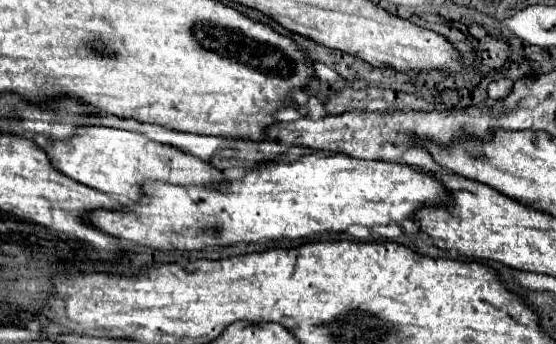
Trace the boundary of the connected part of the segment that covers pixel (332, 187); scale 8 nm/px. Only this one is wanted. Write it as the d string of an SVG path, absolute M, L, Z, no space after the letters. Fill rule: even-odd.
M316 152L310 156L304 156L300 160L288 162L288 164L270 164L270 166L258 166L256 170L248 170L244 178L240 180L228 180L228 190L208 190L208 186L172 186L168 182L148 182L148 186L144 186L144 198L140 198L140 202L136 202L134 206L124 206L118 210L94 210L92 214L88 214L88 222L90 226L94 226L96 230L104 230L106 234L112 234L118 240L124 242L132 242L132 244L140 244L140 246L148 246L152 250L160 250L160 252L192 252L192 250L206 250L206 248L214 248L214 246L234 246L238 242L262 242L262 240L296 240L296 238L310 238L314 234L324 234L324 232L344 232L348 230L352 224L360 224L366 228L372 226L382 226L382 224L400 224L402 220L408 220L420 206L430 204L430 202L446 202L448 194L444 190L444 186L434 180L428 174L422 174L420 168L408 166L408 164L398 164L398 162L380 162L380 160L356 160L356 158L348 158L342 154L328 154L328 152Z

